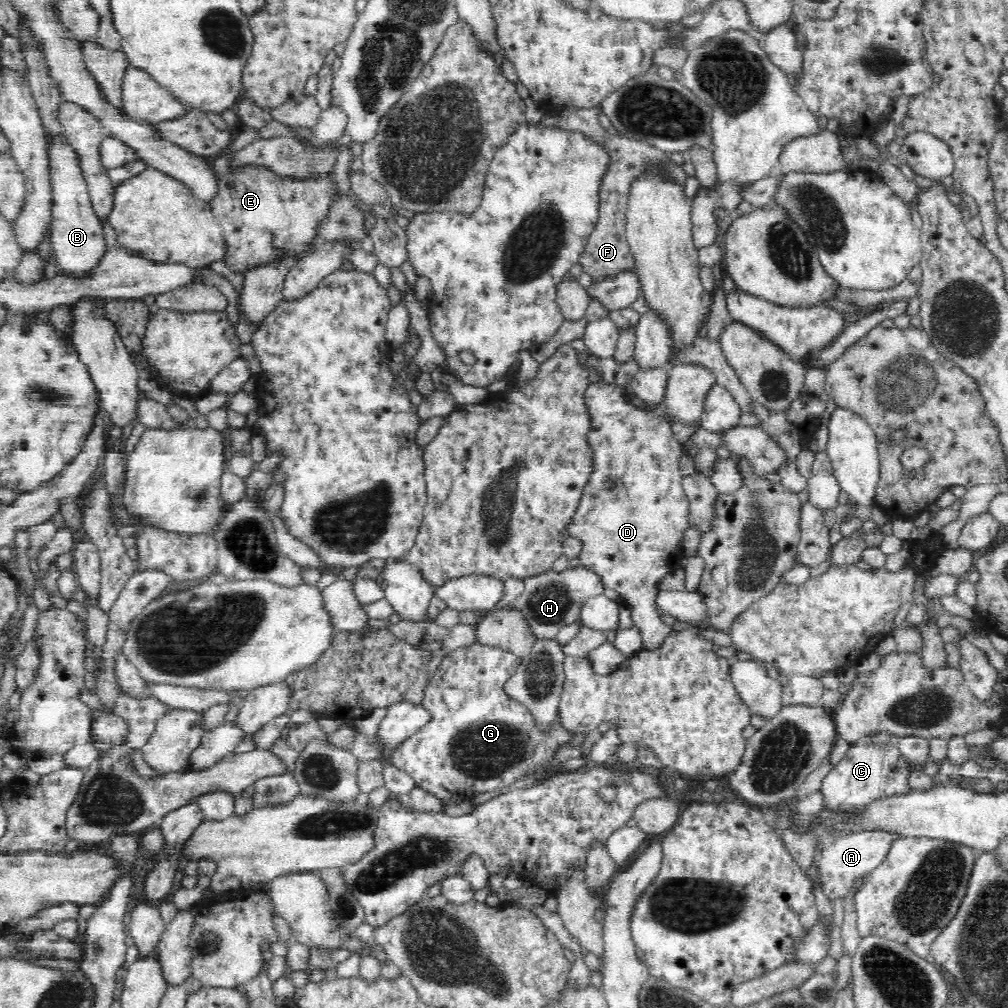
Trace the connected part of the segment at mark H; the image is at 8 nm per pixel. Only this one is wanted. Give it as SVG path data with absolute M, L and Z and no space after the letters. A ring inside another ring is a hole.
M580 564L563 572L555 572L550 568L538 574L528 575L522 582L523 591L507 606L522 609L532 633L541 639L554 639L563 626L579 622L579 614L587 598L608 593L600 576Z

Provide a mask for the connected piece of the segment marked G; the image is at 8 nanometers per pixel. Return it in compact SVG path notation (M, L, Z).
M476 642L447 653L420 702L422 709L430 715L430 722L414 736L408 737L391 754L385 756L389 763L405 772L414 780L416 787L436 796L445 804L470 801L475 795L483 792L500 792L514 782L522 782L522 778L538 778L538 774L549 776L560 772L577 771L591 765L592 761L588 758L579 756L567 760L562 755L562 762L548 766L562 748L568 748L568 744L574 740L575 732L563 726L560 712L550 724L550 728L543 730L535 720L533 712L504 695L502 689L504 682L514 674L520 664L521 658L513 652L482 646Z

